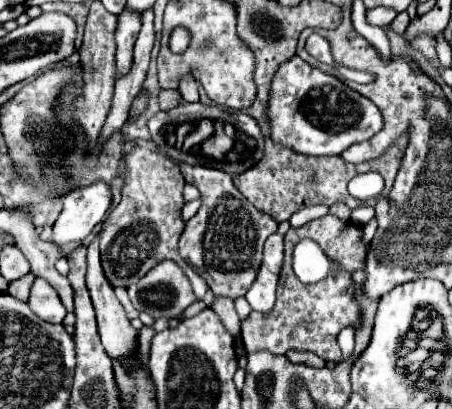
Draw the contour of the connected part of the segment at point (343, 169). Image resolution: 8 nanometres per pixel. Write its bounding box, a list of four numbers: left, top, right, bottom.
[234,137,406,221]

